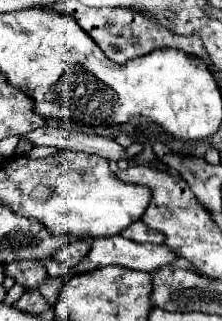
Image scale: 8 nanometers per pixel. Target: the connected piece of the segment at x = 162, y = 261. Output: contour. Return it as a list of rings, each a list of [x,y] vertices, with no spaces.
[[[111,236],[111,238],[97,238],[93,240],[93,248],[89,254],[73,268],[73,272],[91,272],[109,264],[141,270],[141,272],[153,272],[159,266],[165,266],[167,262],[173,262],[177,256],[171,252],[165,244],[137,244],[133,240],[127,240],[123,236]]]

